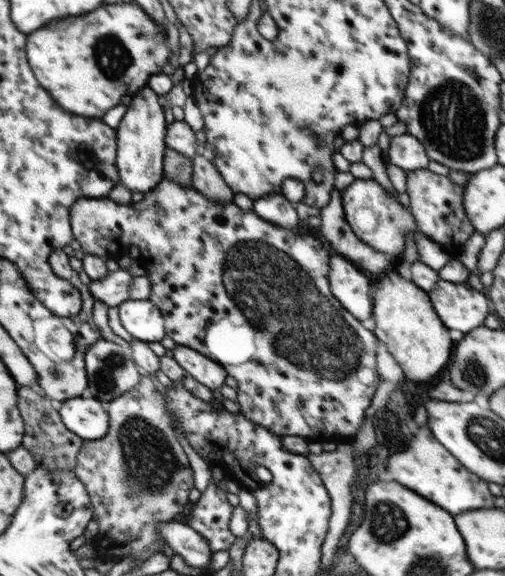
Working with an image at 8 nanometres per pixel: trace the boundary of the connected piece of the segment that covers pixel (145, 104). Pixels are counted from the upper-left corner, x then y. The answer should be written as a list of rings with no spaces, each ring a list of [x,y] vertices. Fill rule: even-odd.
[[[148,84],[132,96],[126,114],[116,130],[116,164],[121,184],[129,188],[136,197],[154,190],[163,179],[163,158],[165,155],[165,111]]]

